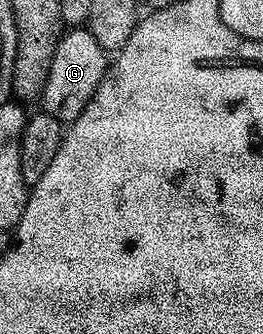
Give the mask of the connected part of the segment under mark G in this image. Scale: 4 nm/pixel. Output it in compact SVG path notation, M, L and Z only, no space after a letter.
M74 26L63 35L61 42L56 46L56 54L52 58L52 70L48 70L48 82L44 86L40 97L41 111L47 112L52 118L63 122L75 120L88 106L92 94L100 86L108 71L108 53L102 49L99 42L85 27Z

